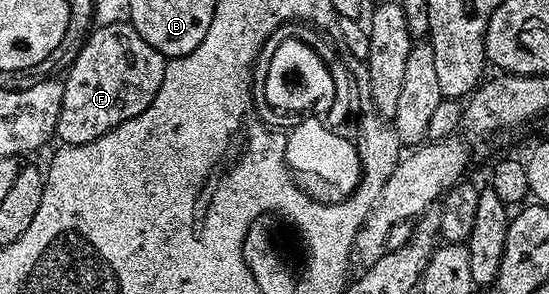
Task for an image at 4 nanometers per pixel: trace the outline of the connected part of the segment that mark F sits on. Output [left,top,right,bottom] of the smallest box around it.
[56,21,166,146]

